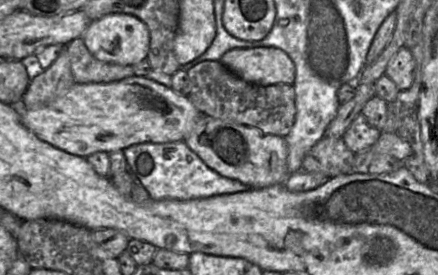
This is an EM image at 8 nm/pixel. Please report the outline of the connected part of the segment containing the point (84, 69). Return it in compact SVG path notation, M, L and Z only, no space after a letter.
M76 38L66 45L74 83L109 83L135 75L132 66L107 63L96 59L84 40Z

